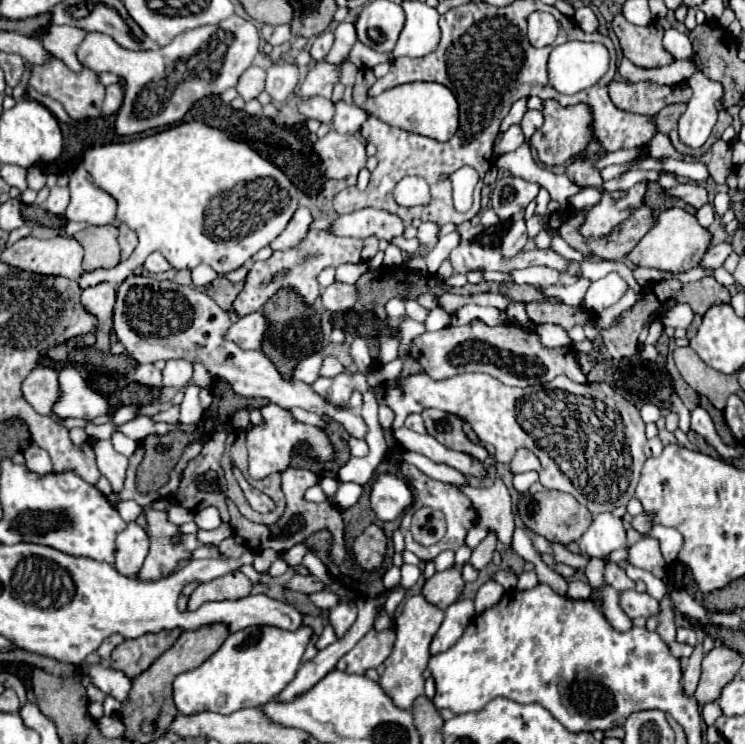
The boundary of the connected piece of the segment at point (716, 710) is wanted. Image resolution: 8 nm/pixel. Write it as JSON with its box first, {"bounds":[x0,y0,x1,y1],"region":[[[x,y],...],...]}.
{"bounds":[702,701,722,727],"region":[[[712,701],[712,703],[706,703],[704,707],[702,707],[702,719],[704,719],[704,723],[710,727],[710,725],[714,725],[716,723],[716,719],[722,715],[722,711],[720,711],[720,707],[718,707],[718,703],[716,701]]]}

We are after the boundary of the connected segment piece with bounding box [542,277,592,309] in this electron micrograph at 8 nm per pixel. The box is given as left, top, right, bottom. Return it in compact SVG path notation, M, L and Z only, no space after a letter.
M580 277L574 285L570 287L548 287L548 289L542 289L544 295L550 295L550 299L558 299L558 301L564 301L566 305L572 305L572 307L582 307L582 301L584 301L584 293L586 289L590 287L590 279L586 277Z

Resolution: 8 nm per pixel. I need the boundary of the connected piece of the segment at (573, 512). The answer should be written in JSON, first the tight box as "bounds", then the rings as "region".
{"bounds":[518,491,592,545],"region":[[[542,491],[536,495],[522,495],[522,499],[518,503],[518,513],[520,513],[526,529],[546,537],[552,543],[562,543],[562,545],[578,541],[592,523],[590,511],[586,507],[582,507],[572,495],[562,493],[562,491]]]}

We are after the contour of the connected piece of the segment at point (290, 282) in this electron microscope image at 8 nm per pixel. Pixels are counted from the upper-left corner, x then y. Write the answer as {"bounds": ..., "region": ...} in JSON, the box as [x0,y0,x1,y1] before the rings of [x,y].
{"bounds":[234,231,362,315],"region":[[[310,231],[308,237],[298,247],[288,249],[288,251],[274,251],[274,255],[270,259],[252,263],[252,267],[248,269],[248,275],[246,275],[246,283],[234,301],[234,311],[238,315],[250,315],[250,313],[258,311],[282,287],[292,287],[294,291],[298,291],[304,297],[304,301],[308,305],[314,305],[314,299],[318,299],[318,281],[316,281],[318,273],[330,265],[358,263],[360,251],[362,251],[360,239],[338,239],[332,233]]]}

